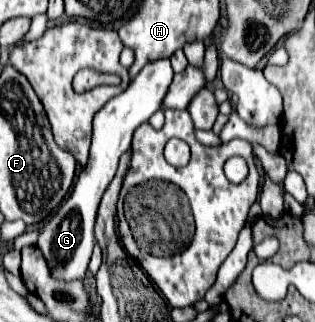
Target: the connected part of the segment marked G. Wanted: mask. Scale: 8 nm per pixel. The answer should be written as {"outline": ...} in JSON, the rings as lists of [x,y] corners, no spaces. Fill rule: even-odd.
{"outline":[[[157,60],[145,66],[137,78],[115,98],[111,98],[93,118],[93,138],[91,138],[91,152],[89,152],[89,162],[81,170],[71,196],[59,206],[55,216],[39,228],[39,240],[37,248],[43,252],[51,276],[57,280],[83,280],[91,252],[95,246],[95,234],[93,234],[93,224],[97,216],[97,208],[101,202],[101,196],[109,182],[113,180],[113,174],[117,172],[119,158],[125,150],[131,148],[131,138],[133,132],[139,124],[147,122],[153,112],[161,108],[161,98],[165,98],[165,90],[169,90],[169,82],[173,80],[173,70],[171,62]]]}

